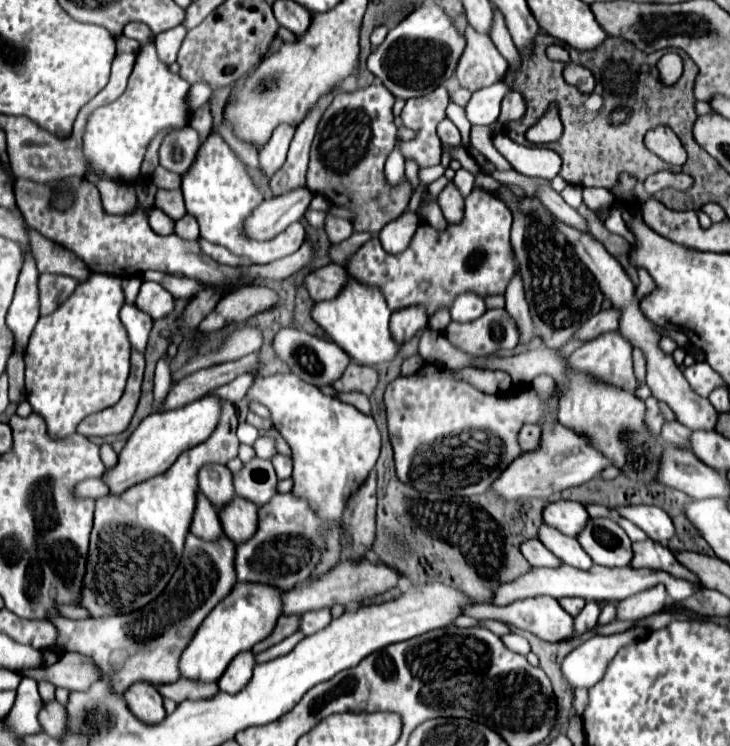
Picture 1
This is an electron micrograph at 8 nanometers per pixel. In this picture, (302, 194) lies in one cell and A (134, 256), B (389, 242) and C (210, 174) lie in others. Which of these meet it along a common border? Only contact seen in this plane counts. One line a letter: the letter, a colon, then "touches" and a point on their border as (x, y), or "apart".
A: apart
B: apart
C: touches (267, 239)

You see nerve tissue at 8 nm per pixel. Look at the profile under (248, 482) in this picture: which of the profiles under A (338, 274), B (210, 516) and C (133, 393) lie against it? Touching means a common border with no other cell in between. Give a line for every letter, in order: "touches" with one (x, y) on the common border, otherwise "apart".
A: apart
B: apart
C: apart

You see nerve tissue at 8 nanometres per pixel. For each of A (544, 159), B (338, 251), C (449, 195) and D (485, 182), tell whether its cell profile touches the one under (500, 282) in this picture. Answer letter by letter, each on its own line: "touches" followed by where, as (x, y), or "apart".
A: apart
B: touches (357, 249)
C: touches (463, 214)
D: touches (484, 190)

